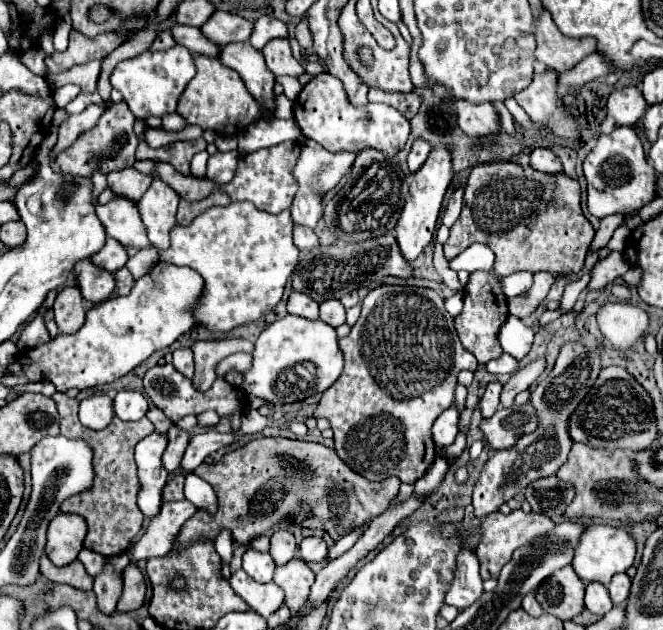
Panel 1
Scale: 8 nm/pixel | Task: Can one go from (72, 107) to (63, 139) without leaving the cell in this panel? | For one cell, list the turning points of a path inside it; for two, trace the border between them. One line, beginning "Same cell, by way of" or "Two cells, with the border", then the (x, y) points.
Two cells, with the border (70, 114), (81, 114), (84, 110), (86, 110), (88, 106), (90, 106), (90, 104), (100, 104), (101, 106), (104, 106), (105, 110)

